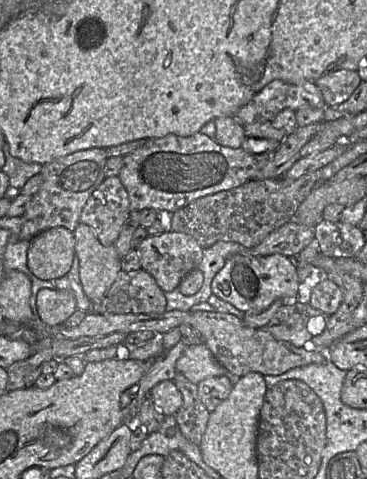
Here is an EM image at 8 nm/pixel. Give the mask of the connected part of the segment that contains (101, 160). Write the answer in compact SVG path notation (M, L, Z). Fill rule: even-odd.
M91 148L74 152L44 164L41 170L43 183L21 216L21 240L31 241L39 233L54 227L65 227L74 232L80 223L80 215L91 194L106 179L105 166L108 148Z

